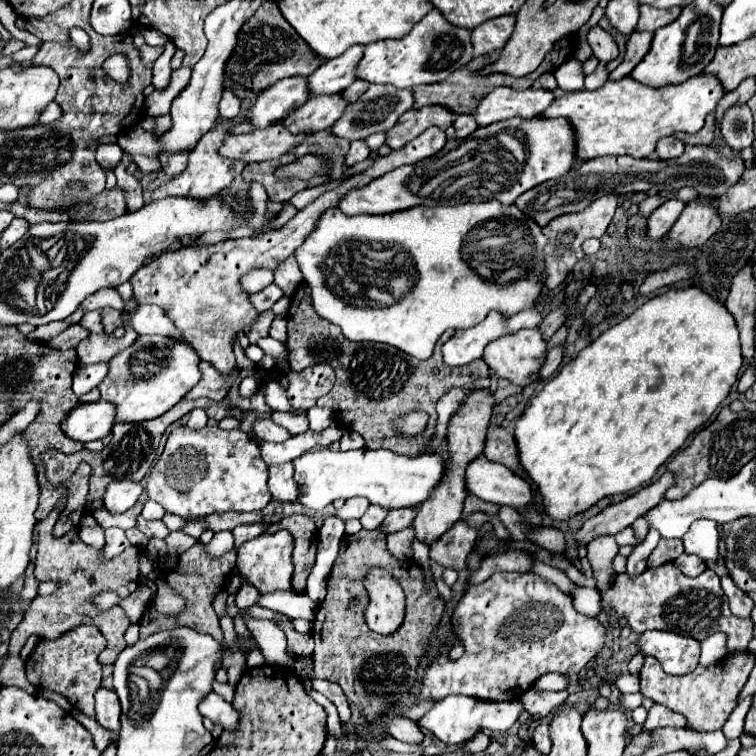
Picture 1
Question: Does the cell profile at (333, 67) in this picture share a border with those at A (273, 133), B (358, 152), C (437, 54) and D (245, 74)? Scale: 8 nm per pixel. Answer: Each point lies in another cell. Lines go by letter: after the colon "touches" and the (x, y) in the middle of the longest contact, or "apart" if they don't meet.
A: apart
B: apart
C: touches (359, 61)
D: touches (317, 68)

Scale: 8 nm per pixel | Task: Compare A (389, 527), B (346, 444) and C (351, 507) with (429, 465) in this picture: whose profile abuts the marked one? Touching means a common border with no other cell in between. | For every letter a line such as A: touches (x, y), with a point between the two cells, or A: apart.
A: touches (404, 507)
B: touches (349, 450)
C: touches (360, 496)

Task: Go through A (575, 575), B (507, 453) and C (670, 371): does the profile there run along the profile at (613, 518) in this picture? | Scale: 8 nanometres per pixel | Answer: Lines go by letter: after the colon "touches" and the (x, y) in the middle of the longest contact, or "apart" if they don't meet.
A: apart
B: apart
C: touches (645, 484)

